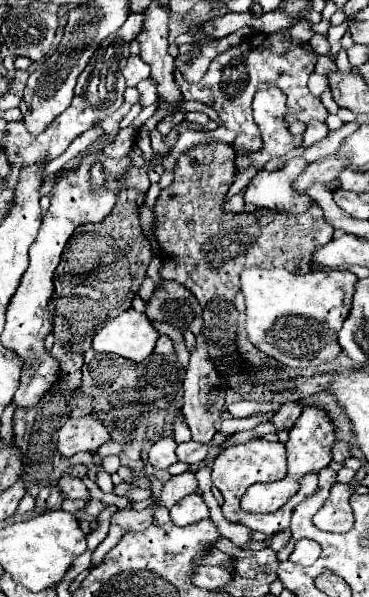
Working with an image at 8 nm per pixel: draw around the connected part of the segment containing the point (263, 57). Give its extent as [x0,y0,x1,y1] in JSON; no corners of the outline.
[175,32,329,154]

